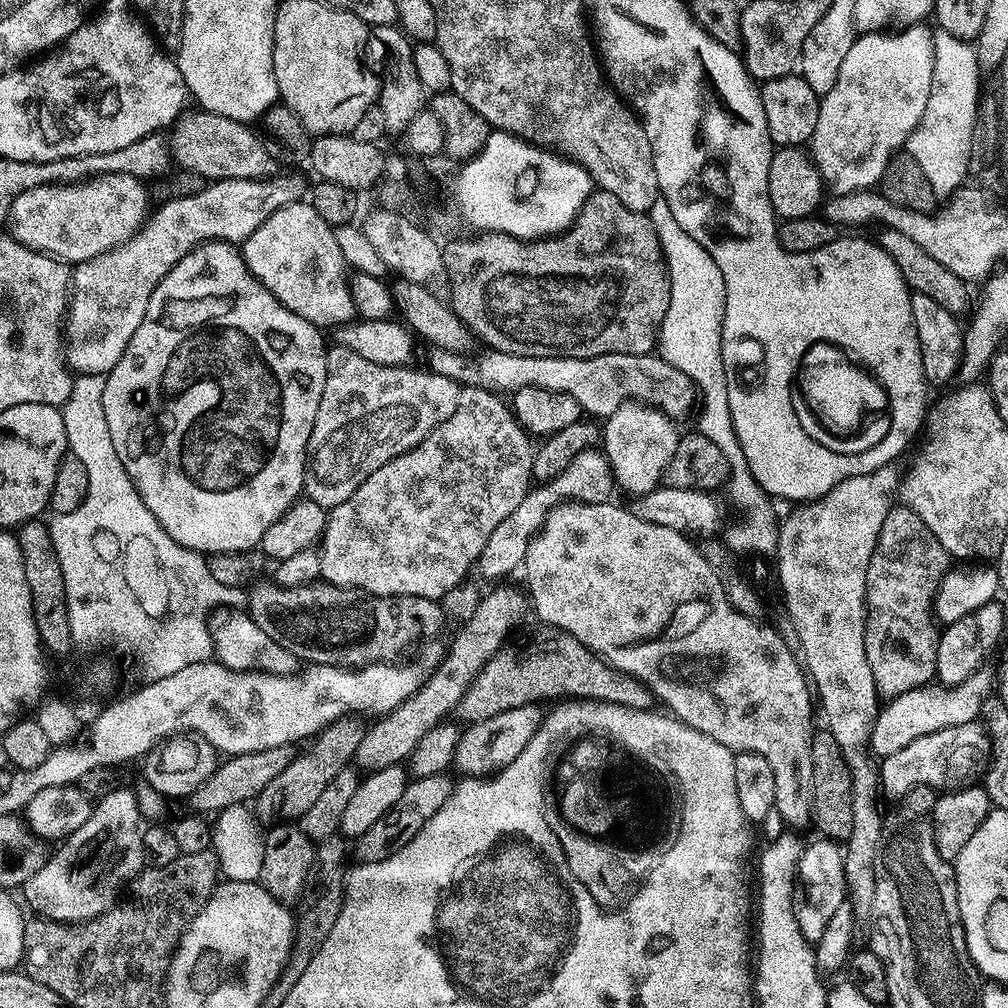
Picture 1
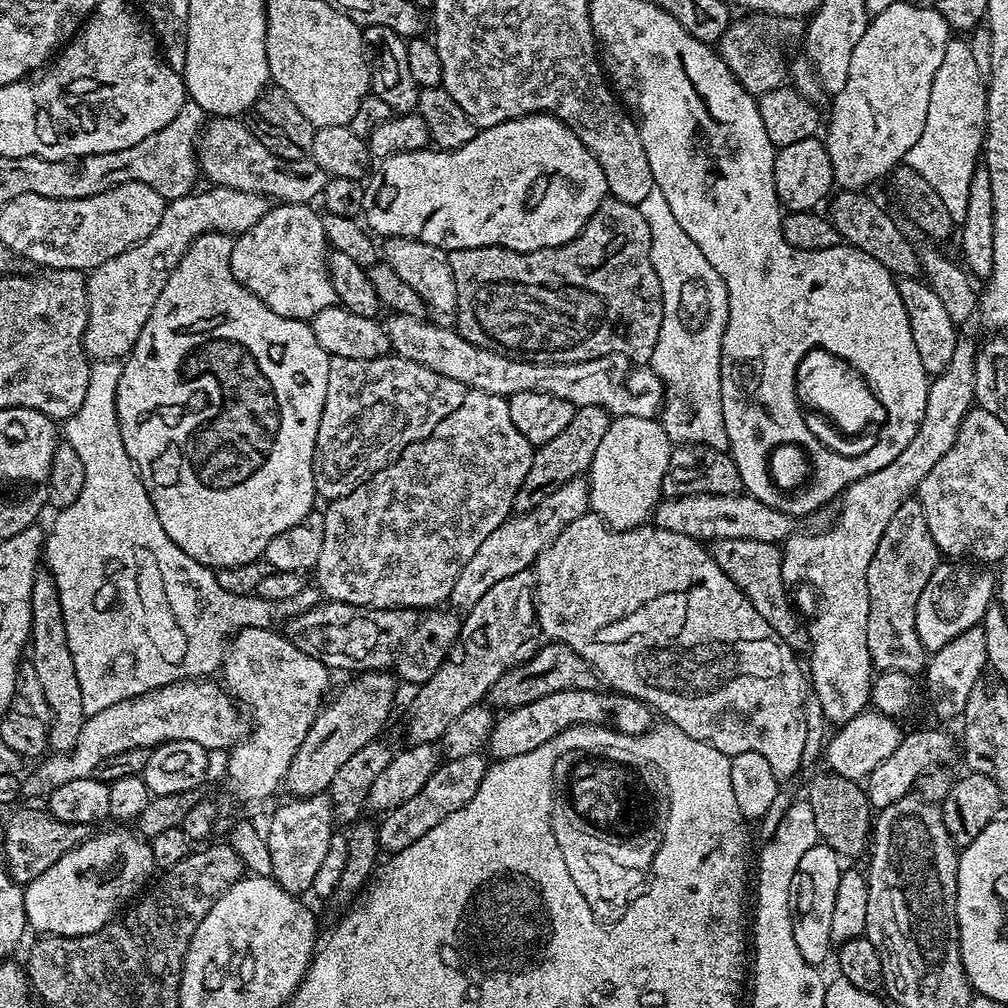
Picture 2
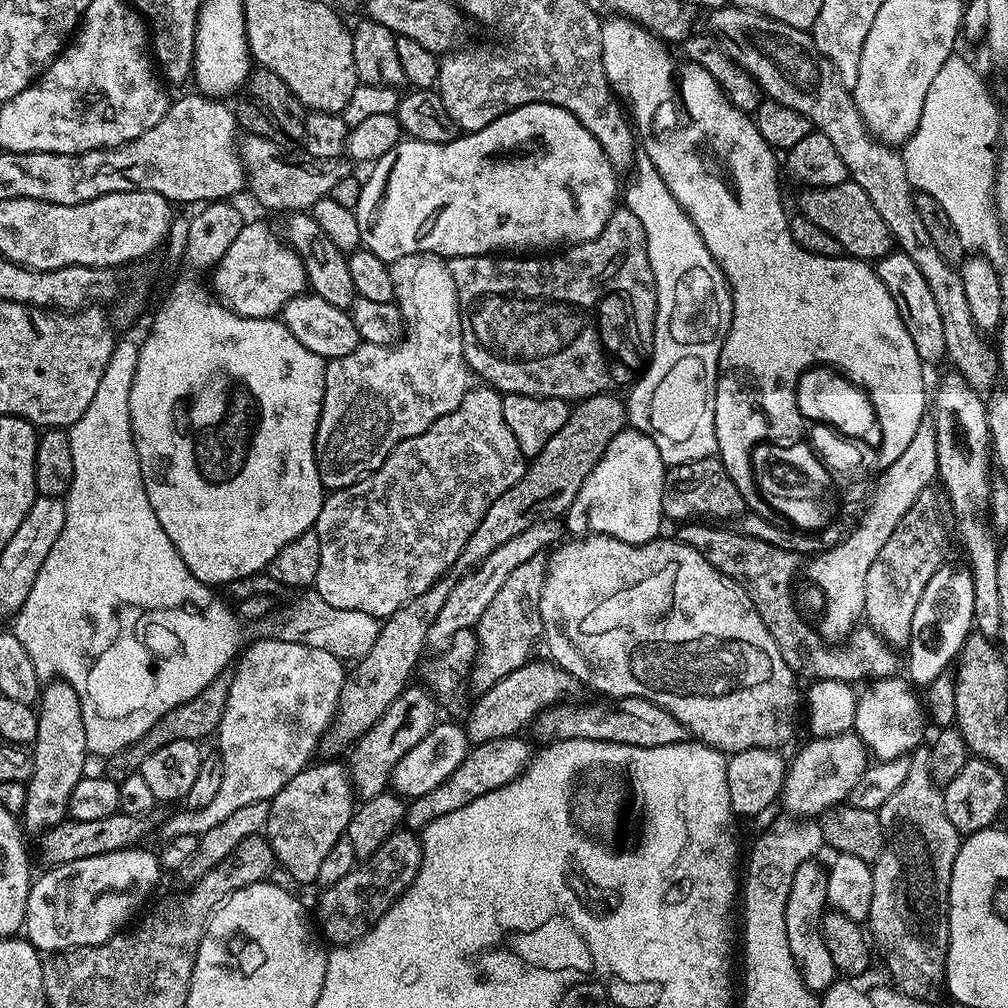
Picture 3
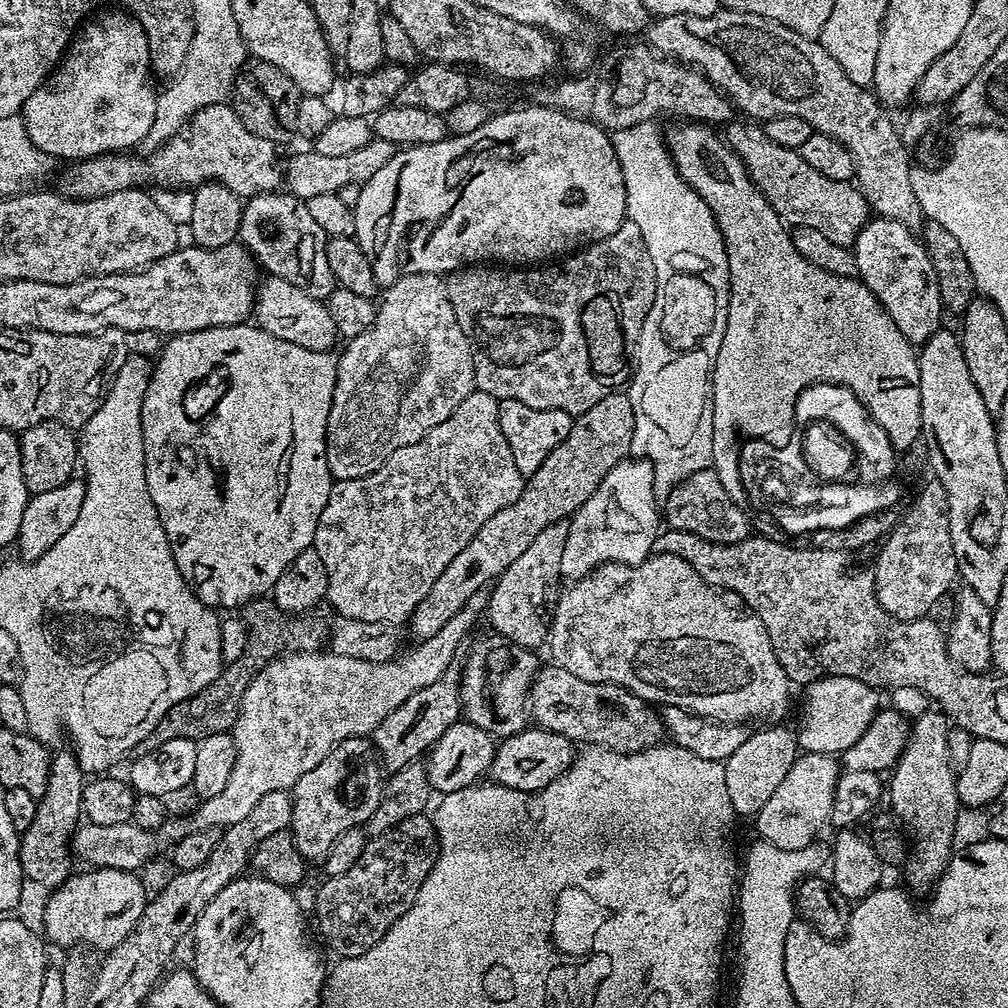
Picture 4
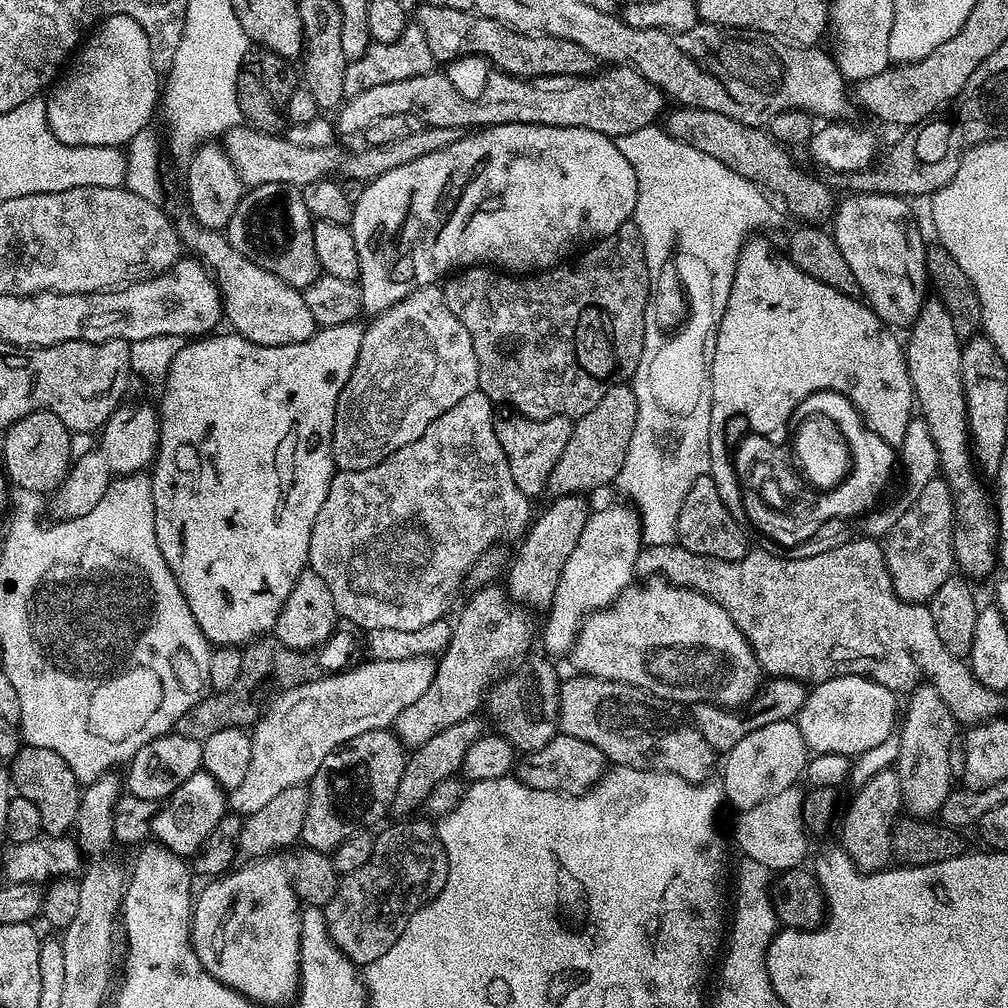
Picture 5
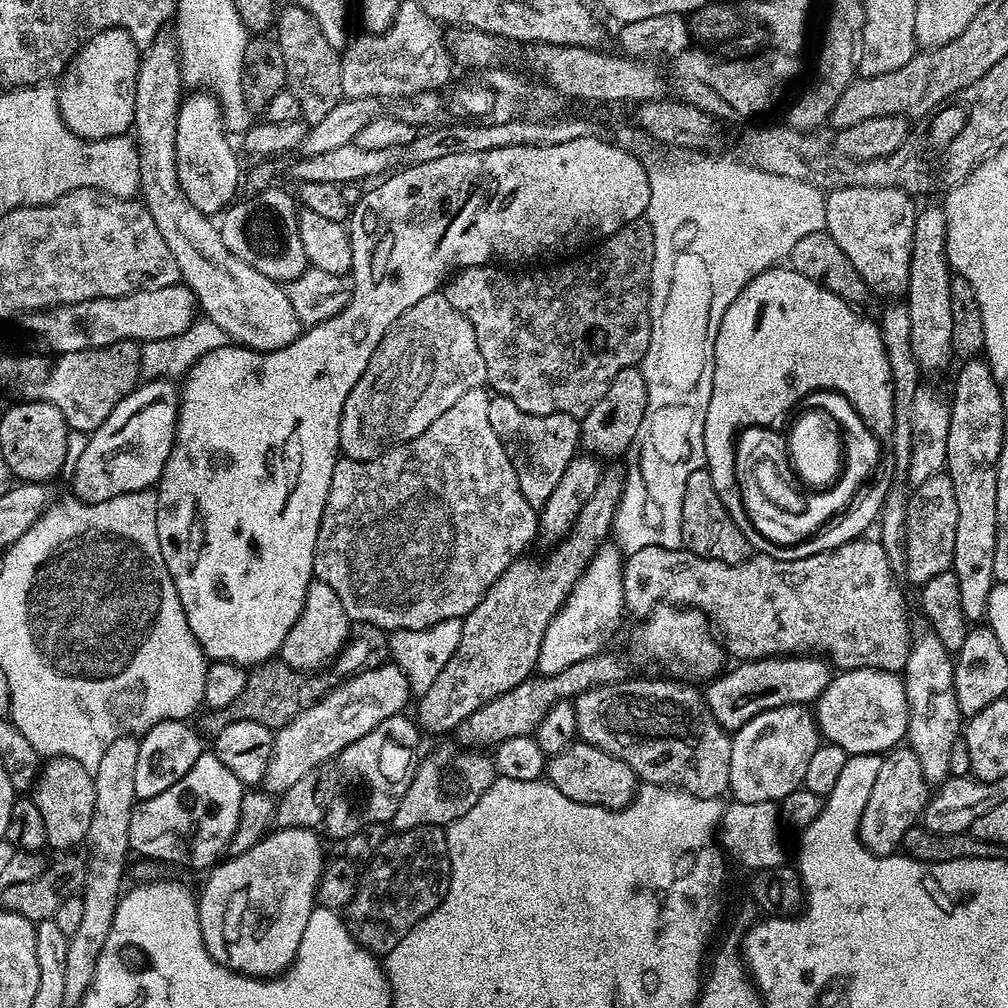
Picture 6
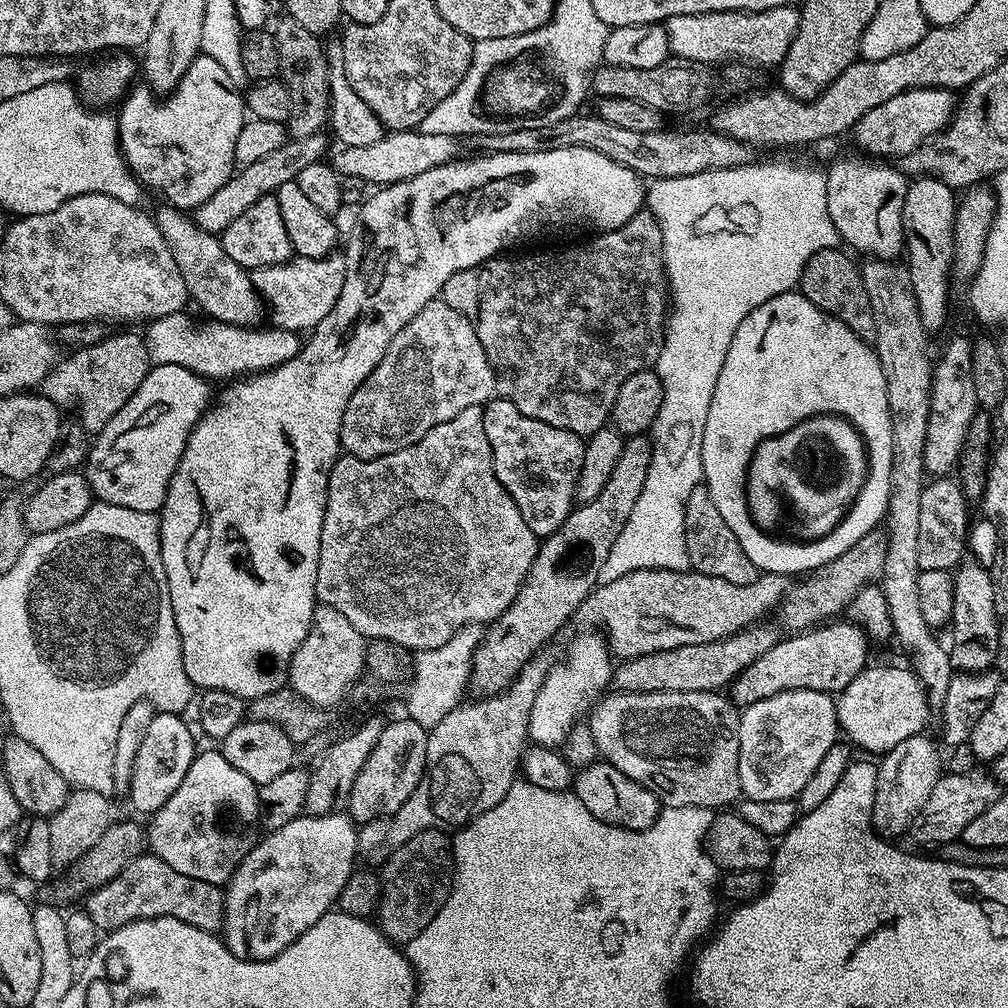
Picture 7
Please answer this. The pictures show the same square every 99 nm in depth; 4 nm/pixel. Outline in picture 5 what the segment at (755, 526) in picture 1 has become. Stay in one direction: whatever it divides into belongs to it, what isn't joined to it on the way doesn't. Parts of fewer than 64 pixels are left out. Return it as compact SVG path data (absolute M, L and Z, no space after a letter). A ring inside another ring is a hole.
M663 127L634 130L618 140L622 154L634 166L638 178L638 202L634 222L642 234L650 281L648 323L644 329L644 349L631 385L638 398L638 422L626 450L626 462L614 481L638 509L640 534L645 545L677 543L678 510L690 486L699 476L709 475L710 414L712 413L712 345L716 329L726 310L736 273L736 263L755 228L772 216L765 189L730 170L718 158L710 158L686 142L678 142ZM765 196L765 197L764 197ZM768 199L768 200L767 200ZM752 232L752 233L751 233ZM684 296L688 317L684 320Z

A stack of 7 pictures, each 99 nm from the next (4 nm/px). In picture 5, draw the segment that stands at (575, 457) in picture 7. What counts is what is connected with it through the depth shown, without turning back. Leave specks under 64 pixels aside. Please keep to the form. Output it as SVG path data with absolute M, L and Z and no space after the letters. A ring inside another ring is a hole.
M504 410L497 415L498 442L502 442L502 450L510 462L510 474L514 474L514 483L524 496L535 498L545 495L550 474L554 466L558 466L558 458L562 458L566 442L570 442L572 425L573 421L567 416L531 420L529 416L515 410Z

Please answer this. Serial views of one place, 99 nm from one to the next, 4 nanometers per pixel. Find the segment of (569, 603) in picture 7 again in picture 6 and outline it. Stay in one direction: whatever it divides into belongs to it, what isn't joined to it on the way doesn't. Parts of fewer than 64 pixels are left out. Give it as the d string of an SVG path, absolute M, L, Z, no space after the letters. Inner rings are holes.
M612 468L601 475L598 486L591 498L584 503L580 511L580 518L576 521L572 531L559 541L554 552L550 553L544 561L539 564L536 560L521 558L515 560L512 565L504 571L502 578L490 588L478 604L476 609L463 617L464 625L460 635L458 650L446 662L442 668L442 674L434 680L430 690L424 692L420 697L420 709L417 710L415 719L419 727L428 732L448 732L455 730L460 723L470 714L474 714L482 706L486 706L499 695L513 690L528 677L536 672L538 654L542 650L542 640L546 638L546 628L558 614L558 610L568 600L568 595L574 590L578 578L588 569L588 563L594 558L601 544L609 539L616 523L616 510L620 507L622 490L624 489L625 469Z

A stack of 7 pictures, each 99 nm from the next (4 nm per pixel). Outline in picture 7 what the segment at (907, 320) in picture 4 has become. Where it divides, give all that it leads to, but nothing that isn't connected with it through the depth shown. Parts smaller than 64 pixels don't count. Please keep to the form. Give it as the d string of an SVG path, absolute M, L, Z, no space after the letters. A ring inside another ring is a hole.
M868 158L860 159L864 160L840 160L832 169L827 169L824 181L826 182L826 202L830 210L830 222L834 222L841 241L845 245L848 243L847 247L853 253L861 252L861 257L864 258L896 260L904 252L902 206L906 202L909 177L905 176L899 167L892 165L891 168L888 165L891 163L873 162Z

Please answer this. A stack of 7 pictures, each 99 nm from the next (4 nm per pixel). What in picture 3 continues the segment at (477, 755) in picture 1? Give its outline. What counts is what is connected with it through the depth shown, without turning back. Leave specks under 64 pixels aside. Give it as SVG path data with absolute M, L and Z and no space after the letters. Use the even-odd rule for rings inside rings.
M621 696L619 698L596 698L593 704L585 708L580 706L557 706L541 712L534 721L536 736L540 742L554 740L601 740L611 744L629 744L653 748L654 746L670 746L683 744L690 734L670 710L658 706L652 700L637 696Z

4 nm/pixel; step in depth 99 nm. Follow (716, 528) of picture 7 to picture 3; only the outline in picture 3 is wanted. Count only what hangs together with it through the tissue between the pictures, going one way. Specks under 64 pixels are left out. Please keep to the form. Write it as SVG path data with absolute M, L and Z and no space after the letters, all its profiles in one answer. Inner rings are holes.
M717 455L698 458L685 464L674 464L665 471L662 510L669 521L692 522L697 518L715 518L720 522L732 522L728 520L735 521L744 516L744 504L746 505L745 493L734 486L730 474L726 474L726 466L722 466Z

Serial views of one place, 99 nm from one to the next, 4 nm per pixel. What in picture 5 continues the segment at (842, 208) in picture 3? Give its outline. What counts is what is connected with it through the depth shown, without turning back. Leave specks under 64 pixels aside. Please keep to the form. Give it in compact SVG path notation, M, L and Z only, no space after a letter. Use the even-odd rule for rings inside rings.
M676 106L673 109L672 113L669 111L663 117L662 127L678 142L686 142L686 146L694 146L694 150L710 154L710 158L718 158L718 162L742 174L747 180L753 180L773 197L781 196L785 206L800 219L800 222L811 222L820 226L831 221L834 215L831 190L818 177L803 172L792 161L792 156L788 153L791 151L785 145L777 144L763 127L743 124L734 118L726 118L726 114L718 114L705 108Z

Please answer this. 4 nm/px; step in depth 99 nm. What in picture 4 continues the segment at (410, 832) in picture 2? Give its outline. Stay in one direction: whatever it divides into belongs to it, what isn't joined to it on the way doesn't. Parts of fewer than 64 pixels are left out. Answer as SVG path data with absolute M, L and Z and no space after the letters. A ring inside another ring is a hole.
M530 726L517 736L503 737L496 745L491 779L503 788L523 792L541 792L572 765L578 755L573 741L545 728Z

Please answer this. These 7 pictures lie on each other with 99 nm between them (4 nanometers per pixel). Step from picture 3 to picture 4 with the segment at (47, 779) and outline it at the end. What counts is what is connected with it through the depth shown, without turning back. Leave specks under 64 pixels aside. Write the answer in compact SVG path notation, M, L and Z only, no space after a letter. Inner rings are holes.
M75 751L56 752L52 758L46 790L36 802L34 822L20 838L20 865L25 877L40 888L53 890L67 882L74 872L74 856L70 851L70 841L82 820L82 794L86 783L86 773L80 769Z

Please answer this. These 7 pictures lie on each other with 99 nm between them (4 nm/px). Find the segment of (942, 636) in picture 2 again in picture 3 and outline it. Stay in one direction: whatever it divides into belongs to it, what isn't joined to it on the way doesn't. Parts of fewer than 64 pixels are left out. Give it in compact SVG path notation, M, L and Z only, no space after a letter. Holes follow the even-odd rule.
M945 563L930 578L918 600L911 622L911 636L906 645L907 679L913 687L927 688L951 667L959 657L968 635L973 631L974 580L967 565Z

